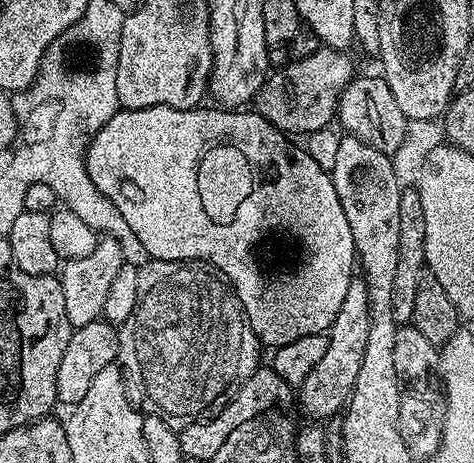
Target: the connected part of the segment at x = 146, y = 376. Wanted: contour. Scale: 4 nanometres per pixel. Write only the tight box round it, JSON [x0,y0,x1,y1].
[131,258,263,422]

